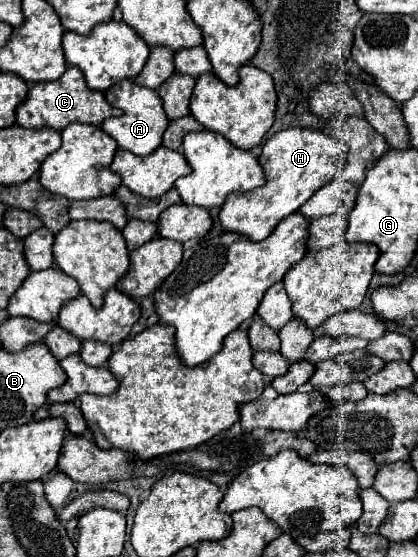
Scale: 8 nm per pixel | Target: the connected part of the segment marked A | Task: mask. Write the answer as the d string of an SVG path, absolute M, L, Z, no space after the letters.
M120 81L106 91L106 101L112 107L118 107L124 111L120 117L110 117L102 123L102 129L108 135L112 135L112 139L118 143L120 149L128 149L128 151L144 157L144 155L150 155L154 149L160 147L162 133L168 127L168 117L162 109L160 95L156 91L152 91L148 87L140 87L132 81Z

